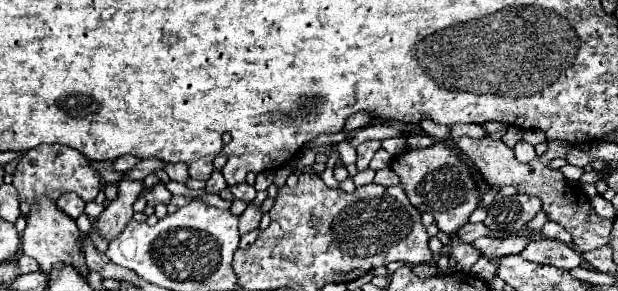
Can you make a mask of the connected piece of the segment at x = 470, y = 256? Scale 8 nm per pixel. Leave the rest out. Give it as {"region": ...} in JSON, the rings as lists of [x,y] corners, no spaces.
{"region":[[[438,141],[428,149],[418,149],[418,151],[404,151],[392,161],[392,171],[400,177],[400,183],[410,199],[410,203],[418,211],[428,211],[434,215],[438,229],[450,235],[450,249],[452,257],[456,259],[456,271],[470,273],[472,265],[480,259],[480,253],[470,247],[468,243],[462,243],[458,239],[458,229],[468,223],[468,217],[472,211],[478,207],[478,189],[474,185],[474,179],[470,175],[468,165],[464,165],[458,157],[458,153],[448,147],[446,143]]]}

